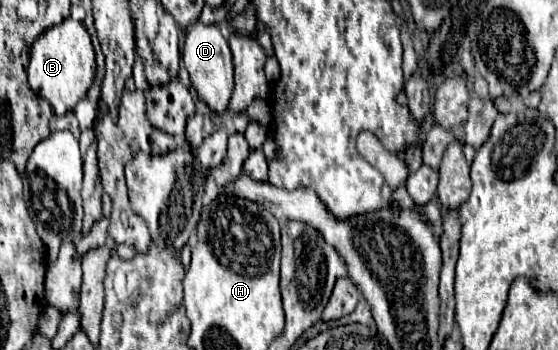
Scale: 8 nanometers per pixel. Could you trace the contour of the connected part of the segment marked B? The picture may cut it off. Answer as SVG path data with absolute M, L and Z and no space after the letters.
M68 17L64 19L64 23L50 27L34 41L28 65L28 83L32 91L46 99L52 105L54 113L60 117L66 111L74 109L76 103L86 95L94 79L94 69L94 47L86 27Z

